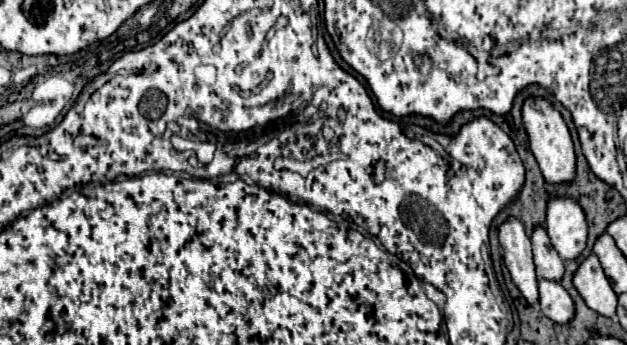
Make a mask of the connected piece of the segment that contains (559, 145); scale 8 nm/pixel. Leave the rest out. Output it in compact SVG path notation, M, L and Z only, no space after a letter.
M526 98L522 104L522 120L530 140L530 150L538 160L538 166L544 174L546 182L570 182L576 176L576 156L570 130L562 118L562 114L546 100L546 98Z

